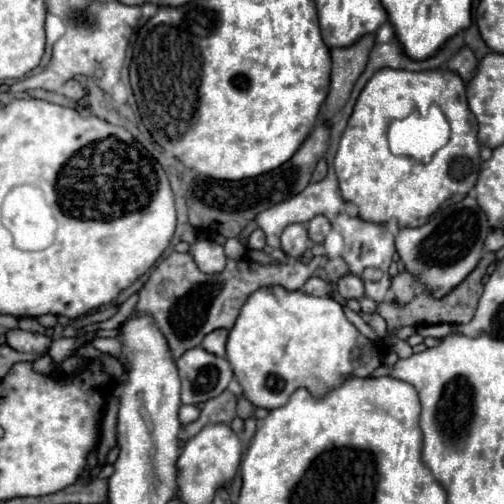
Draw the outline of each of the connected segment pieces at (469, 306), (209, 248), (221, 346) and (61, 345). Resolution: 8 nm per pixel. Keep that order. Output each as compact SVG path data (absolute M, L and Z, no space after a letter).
M485 252L487 256L481 258L479 266L455 288L451 290L445 298L441 300L435 300L431 298L427 292L423 292L421 296L417 296L415 300L411 300L407 306L397 306L395 302L383 302L377 306L377 312L387 320L387 332L391 332L393 328L399 328L399 326L419 326L419 324L441 324L441 322L447 322L447 324L467 324L473 320L475 316L475 310L477 310L477 302L481 298L481 292L483 292L483 276L487 272L487 266L495 260L495 254L493 252Z
M199 240L191 244L189 252L201 272L219 274L225 270L227 258L223 254L223 246L219 246L215 240Z
M213 330L209 336L205 336L203 340L203 348L215 356L225 356L225 344L227 344L227 336L229 332L227 330Z
M59 338L59 340L53 340L51 346L49 346L49 356L55 362L61 362L61 360L69 358L77 346L79 346L77 338Z

